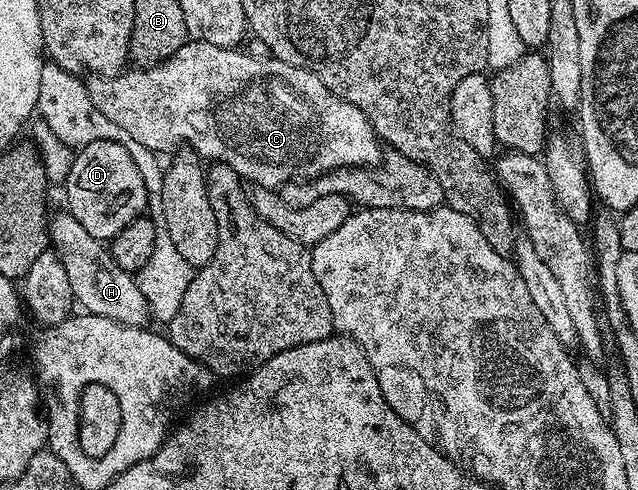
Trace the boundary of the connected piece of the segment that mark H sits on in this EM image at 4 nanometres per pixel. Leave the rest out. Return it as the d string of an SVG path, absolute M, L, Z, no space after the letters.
M61 209L48 221L48 237L56 256L70 277L70 289L73 300L80 303L85 312L98 317L110 317L127 327L148 327L150 312L146 297L142 297L140 286L136 284L136 275L126 269L118 269L111 250L101 240L90 237L82 225L74 218L71 211Z

